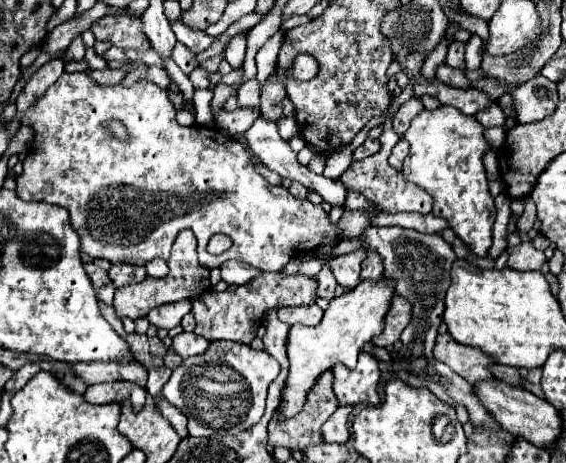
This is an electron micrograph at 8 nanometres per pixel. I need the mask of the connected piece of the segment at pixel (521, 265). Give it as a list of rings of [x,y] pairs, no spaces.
[[[520,243],[516,247],[510,247],[508,253],[510,253],[508,265],[512,269],[518,269],[518,271],[542,269],[542,265],[546,263],[546,255],[538,249],[534,249],[532,243]]]

